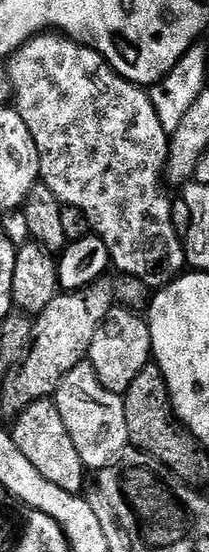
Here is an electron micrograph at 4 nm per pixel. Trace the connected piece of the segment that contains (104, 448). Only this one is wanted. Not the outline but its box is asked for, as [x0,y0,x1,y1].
[56,361,130,472]

